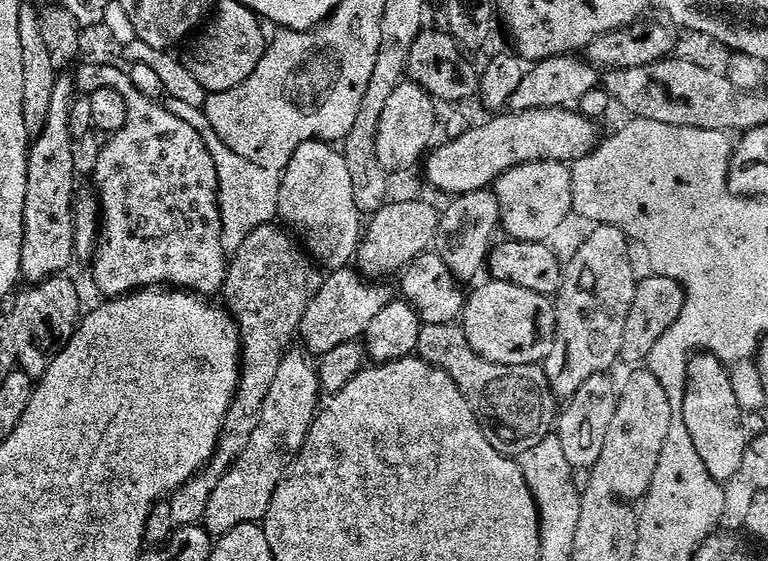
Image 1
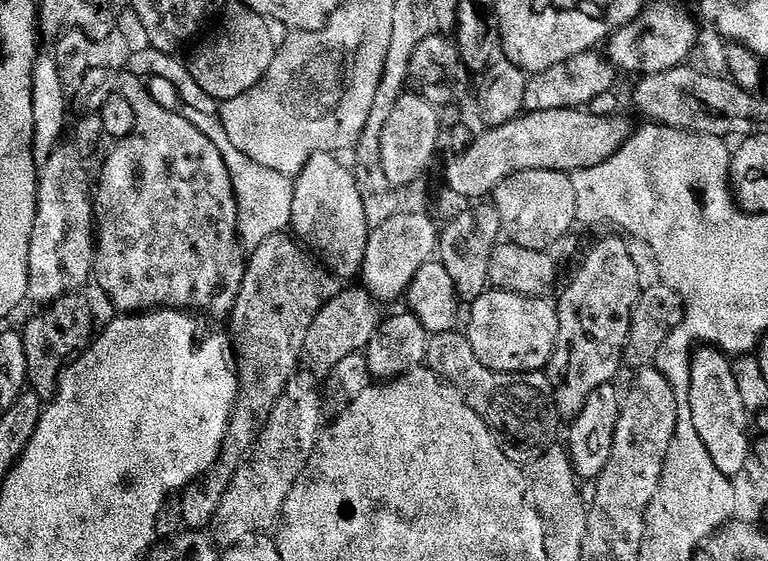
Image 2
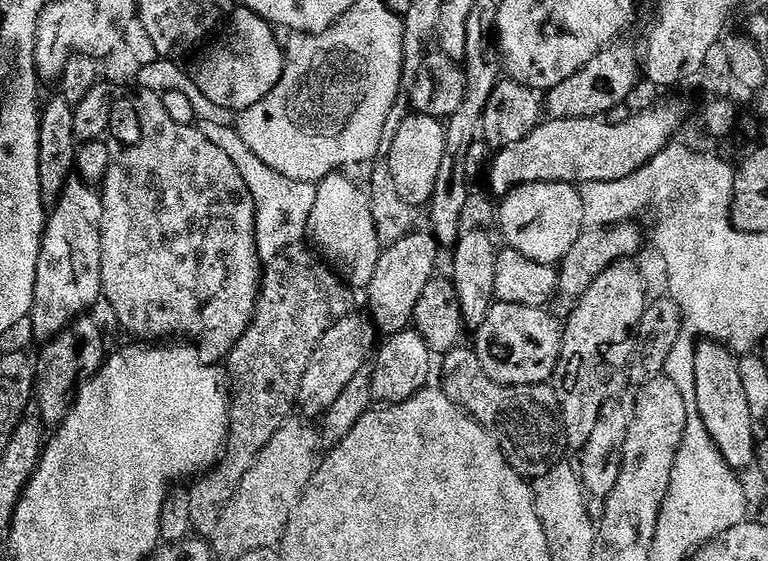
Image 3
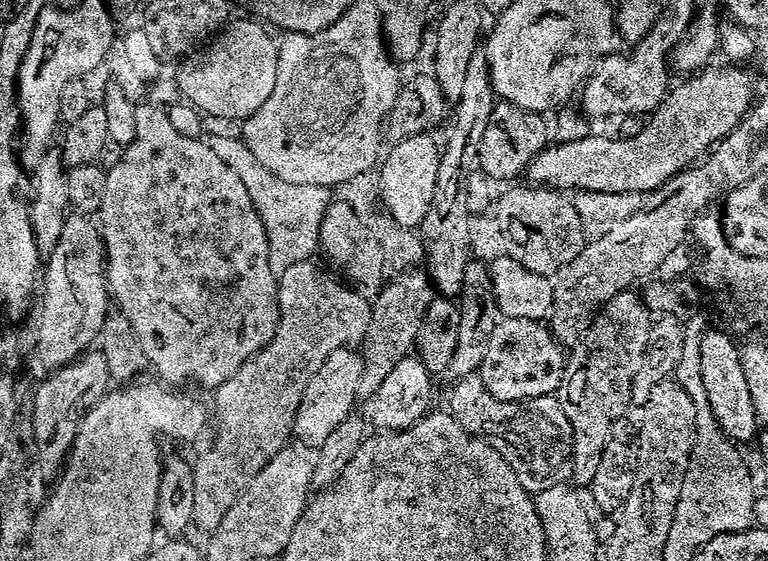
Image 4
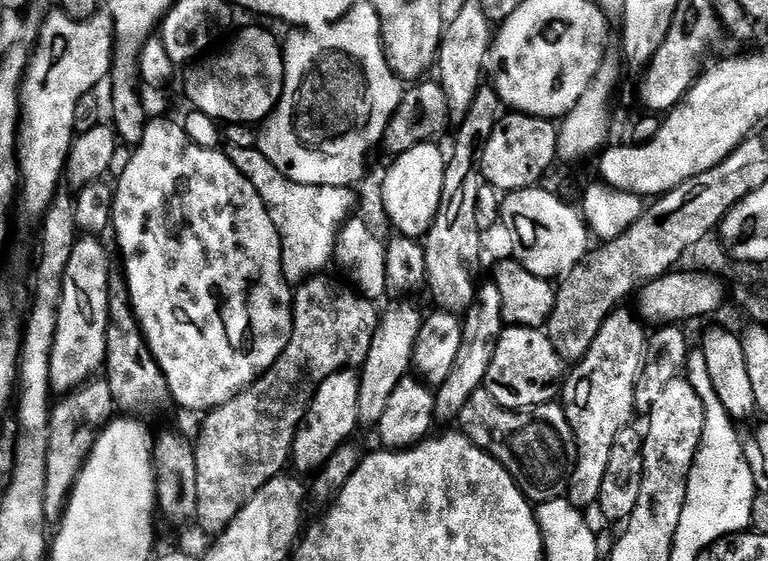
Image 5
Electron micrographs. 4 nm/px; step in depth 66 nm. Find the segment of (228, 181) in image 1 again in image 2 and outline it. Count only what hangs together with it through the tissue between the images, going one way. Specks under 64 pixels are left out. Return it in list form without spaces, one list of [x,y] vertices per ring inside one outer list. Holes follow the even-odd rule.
[[[188,106],[183,107],[182,115],[213,143],[214,148],[218,150],[218,154],[222,155],[223,162],[226,163],[226,170],[229,171],[230,180],[233,183],[233,204],[237,207],[233,235],[236,238],[244,238],[246,240],[246,250],[256,248],[268,236],[279,235],[281,232],[287,231],[292,223],[295,181],[291,177],[279,174],[276,171],[276,212],[241,212],[244,208],[246,210],[250,208],[250,204],[242,204],[242,198],[240,198],[242,196],[242,188],[244,188],[244,192],[248,196],[248,192],[254,192],[254,188],[256,188],[254,180],[262,180],[262,178],[254,178],[254,174],[258,170],[258,163],[249,159],[246,154],[239,150],[238,146],[235,146],[234,142],[231,142],[230,138],[227,137],[226,128],[222,126],[218,116],[201,113],[201,111]]]

